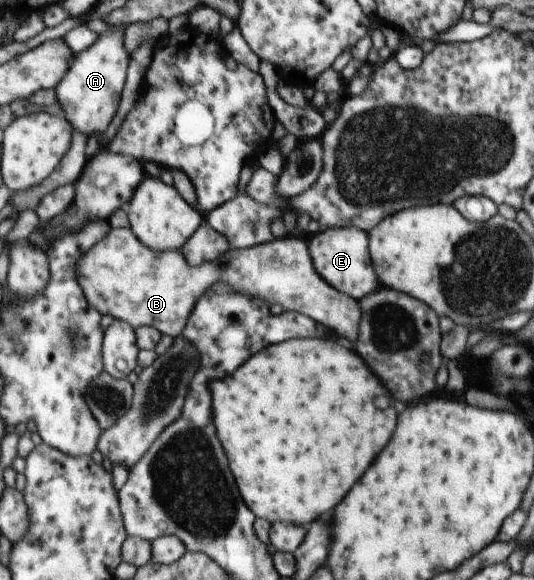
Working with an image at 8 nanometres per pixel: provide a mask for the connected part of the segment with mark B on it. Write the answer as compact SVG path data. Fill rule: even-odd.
M110 227L106 237L78 259L76 277L89 304L98 313L129 322L134 329L152 326L174 338L184 332L197 301L218 284L262 299L268 305L282 305L285 311L306 314L322 325L330 325L330 329L338 329L338 333L352 343L358 337L358 300L334 289L317 272L310 249L302 239L296 239L296 235L266 245L233 249L214 261L190 267L180 251L154 251L130 228Z

